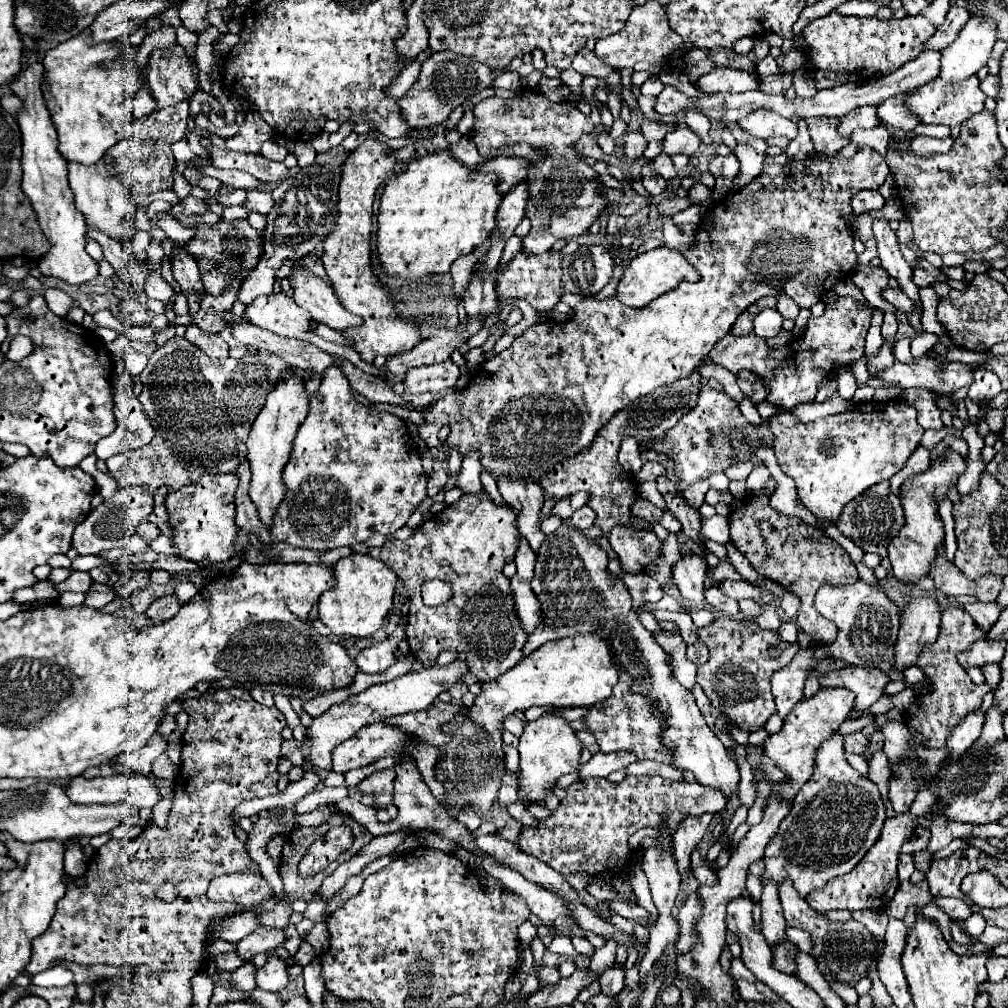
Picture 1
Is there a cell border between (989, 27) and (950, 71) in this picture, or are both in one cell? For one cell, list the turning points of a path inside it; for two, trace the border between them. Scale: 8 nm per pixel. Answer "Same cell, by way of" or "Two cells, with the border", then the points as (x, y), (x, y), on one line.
Same cell, by way of (965, 42)

